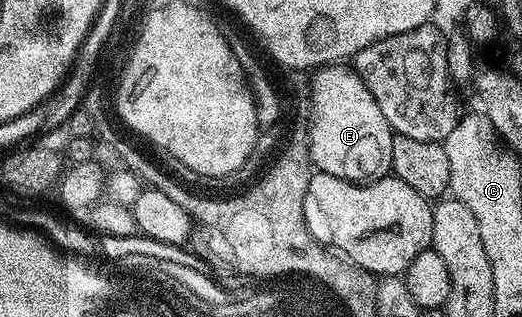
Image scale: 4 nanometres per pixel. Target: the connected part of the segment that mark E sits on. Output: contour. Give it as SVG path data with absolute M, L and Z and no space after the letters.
M335 63L321 66L311 77L314 77L310 81L310 109L314 118L308 132L311 166L319 173L336 175L336 179L355 183L379 181L387 176L392 170L392 143L396 134L360 75L349 64Z

